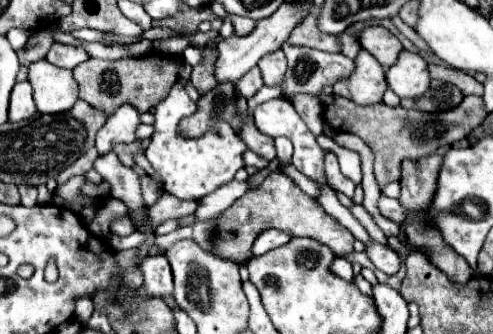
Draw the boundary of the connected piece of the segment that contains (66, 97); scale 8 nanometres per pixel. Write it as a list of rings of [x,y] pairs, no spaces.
[[[48,60],[30,64],[28,82],[34,88],[34,102],[40,114],[58,114],[70,110],[78,100],[78,84],[72,72],[58,68]]]

